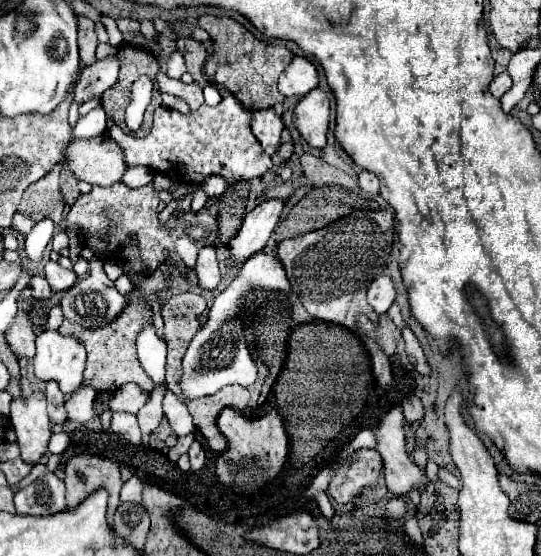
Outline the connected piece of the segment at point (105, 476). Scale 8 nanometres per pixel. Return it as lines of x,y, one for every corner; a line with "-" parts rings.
72,456
64,466
64,484
66,484
66,504
68,510
78,508
86,496
96,492
98,488
108,490
110,506
108,506
108,524
112,526
114,512
120,506
120,466
108,458
100,456

